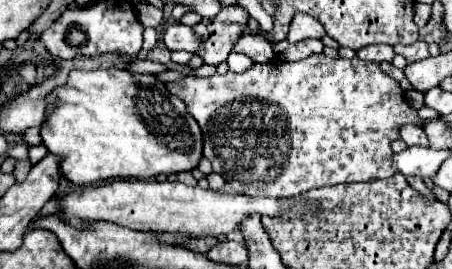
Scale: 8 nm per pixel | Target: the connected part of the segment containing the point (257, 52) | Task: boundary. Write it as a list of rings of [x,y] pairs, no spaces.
[[[242,35],[234,45],[234,51],[248,55],[254,63],[268,63],[274,59],[272,43],[262,35]]]

